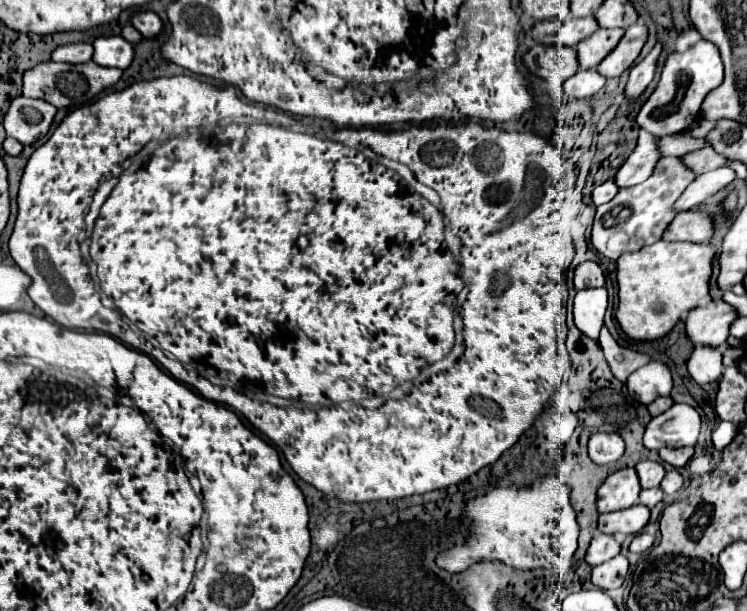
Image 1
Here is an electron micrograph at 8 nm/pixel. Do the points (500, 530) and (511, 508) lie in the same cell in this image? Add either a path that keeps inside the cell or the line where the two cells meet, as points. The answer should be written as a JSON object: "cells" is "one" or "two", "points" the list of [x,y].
{"cells":"one","points":[[506,519]]}

